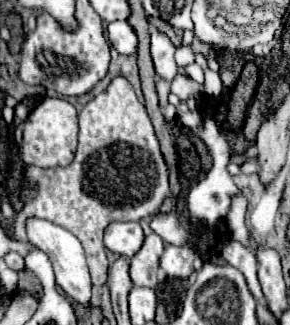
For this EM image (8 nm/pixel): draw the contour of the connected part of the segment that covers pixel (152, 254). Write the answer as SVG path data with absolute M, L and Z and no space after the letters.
M158 234L146 236L142 248L136 252L136 256L130 260L130 278L134 286L146 286L156 288L156 272L158 272L158 258L164 250L164 242Z

